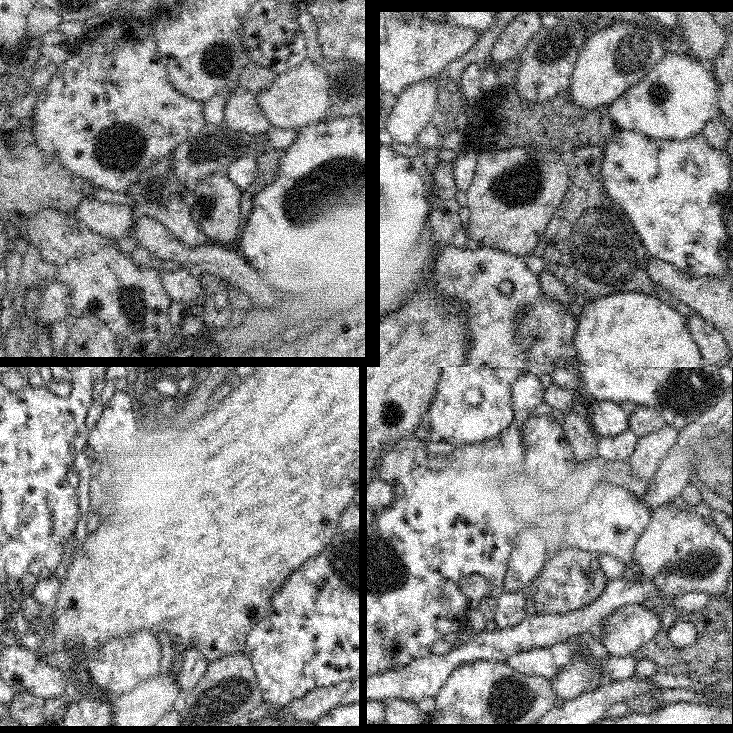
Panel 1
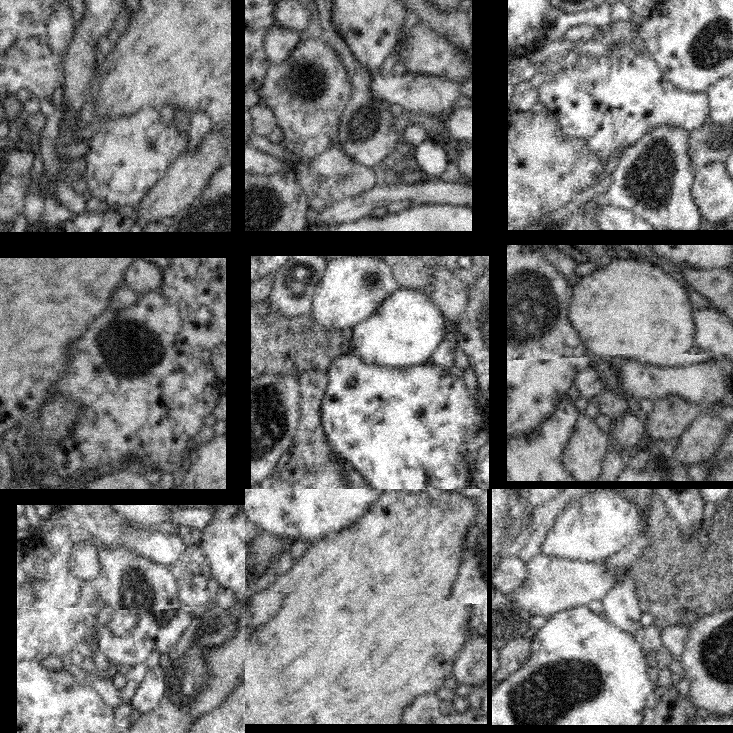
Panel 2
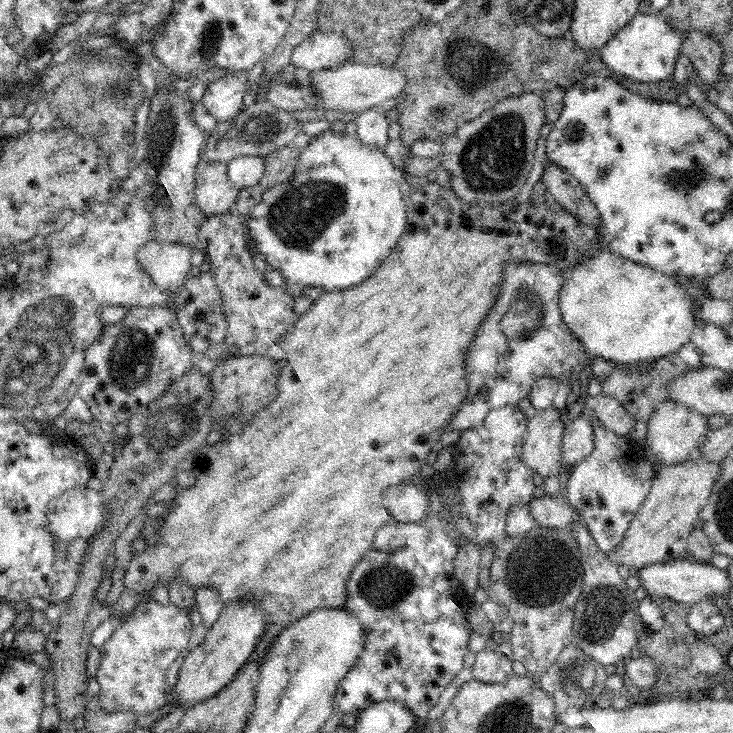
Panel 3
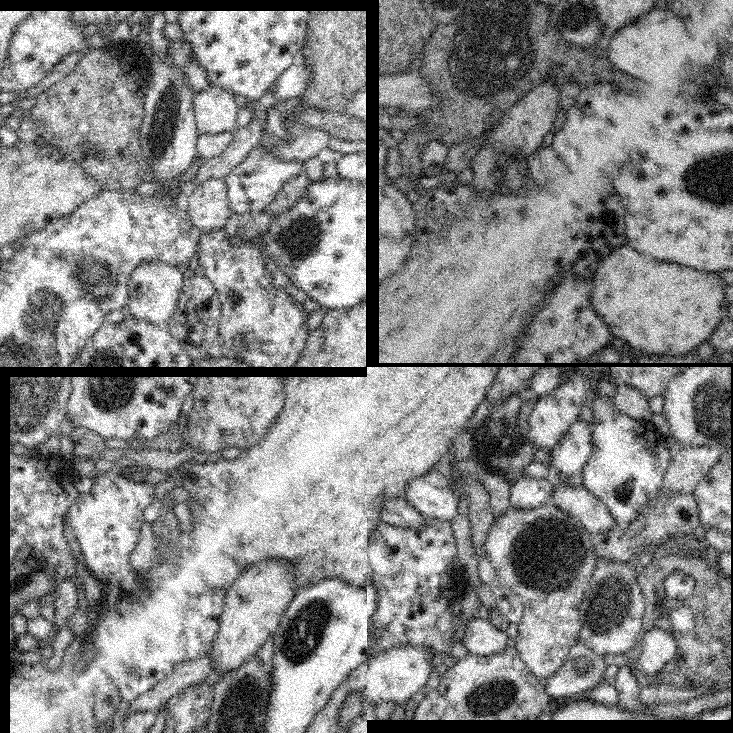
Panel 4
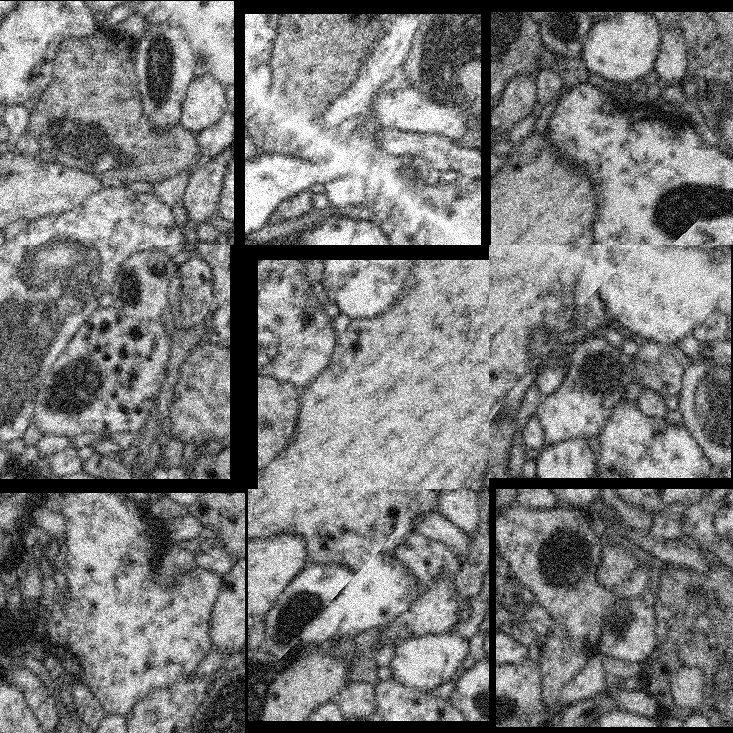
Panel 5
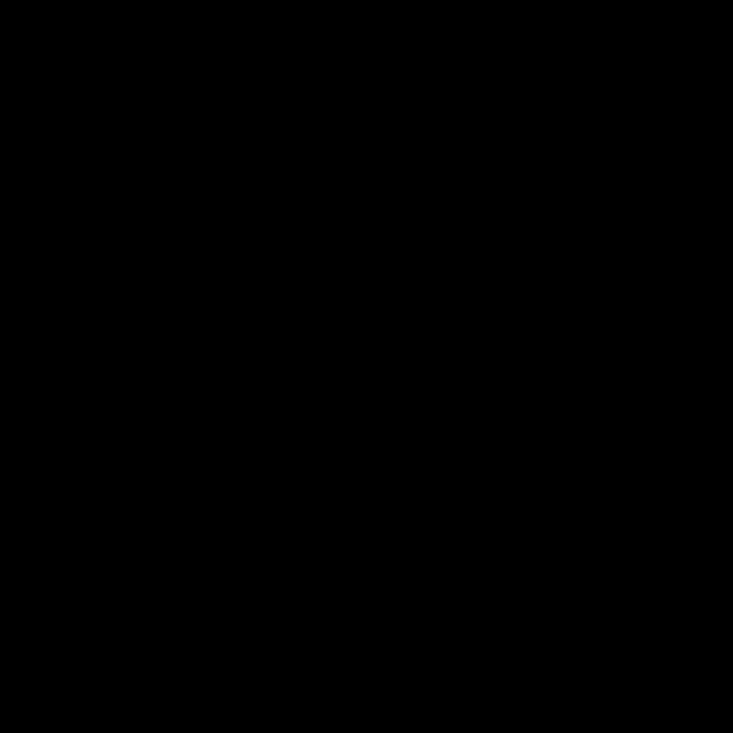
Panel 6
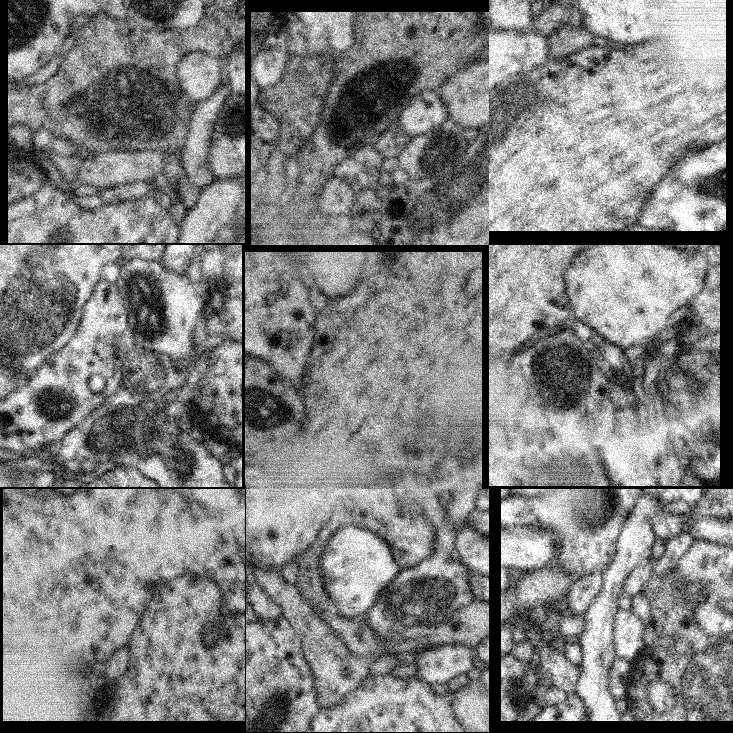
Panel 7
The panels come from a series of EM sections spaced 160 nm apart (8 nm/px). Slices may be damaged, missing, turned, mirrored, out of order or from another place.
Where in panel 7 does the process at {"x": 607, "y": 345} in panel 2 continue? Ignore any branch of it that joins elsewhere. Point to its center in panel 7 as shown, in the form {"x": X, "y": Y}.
{"x": 626, "y": 290}

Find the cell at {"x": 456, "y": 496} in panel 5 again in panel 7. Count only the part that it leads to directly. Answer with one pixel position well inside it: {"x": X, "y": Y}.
{"x": 596, "y": 495}

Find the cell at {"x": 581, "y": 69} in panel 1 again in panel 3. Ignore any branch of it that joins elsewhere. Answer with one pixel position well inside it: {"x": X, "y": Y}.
{"x": 604, "y": 3}

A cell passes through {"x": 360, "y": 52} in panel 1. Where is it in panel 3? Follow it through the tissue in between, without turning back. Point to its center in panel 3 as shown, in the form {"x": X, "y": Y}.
{"x": 321, "y": 52}

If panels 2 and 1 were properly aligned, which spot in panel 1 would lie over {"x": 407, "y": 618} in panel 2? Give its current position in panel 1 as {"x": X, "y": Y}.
{"x": 393, "y": 373}

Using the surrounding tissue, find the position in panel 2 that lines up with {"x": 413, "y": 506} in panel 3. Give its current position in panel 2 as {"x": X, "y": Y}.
{"x": 170, "y": 283}

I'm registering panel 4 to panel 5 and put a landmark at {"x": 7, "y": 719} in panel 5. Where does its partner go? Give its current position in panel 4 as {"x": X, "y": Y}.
{"x": 15, "y": 718}

